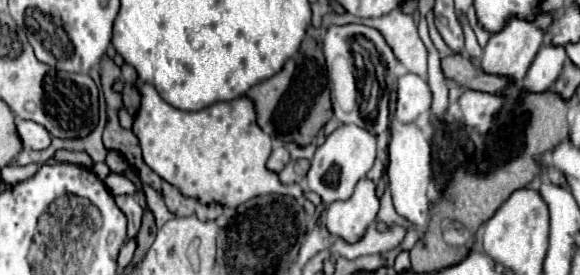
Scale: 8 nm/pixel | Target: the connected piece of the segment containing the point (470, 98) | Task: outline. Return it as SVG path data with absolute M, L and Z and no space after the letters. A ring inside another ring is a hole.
M466 90L460 98L460 108L466 124L474 126L474 130L480 134L486 134L492 128L492 124L500 114L502 104L504 98L484 92L472 92L472 90Z

